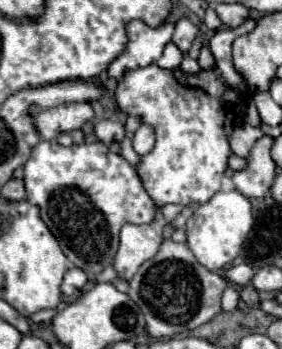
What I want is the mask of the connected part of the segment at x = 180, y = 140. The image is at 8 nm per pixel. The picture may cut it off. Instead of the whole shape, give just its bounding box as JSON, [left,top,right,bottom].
[115,17,257,207]

